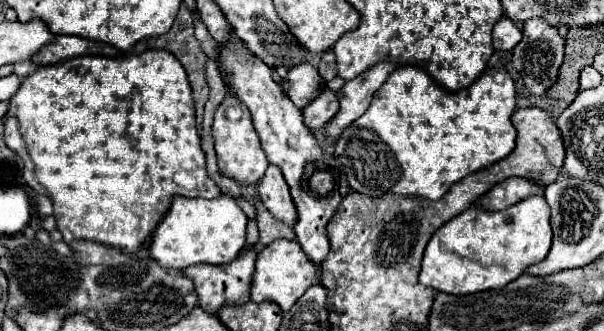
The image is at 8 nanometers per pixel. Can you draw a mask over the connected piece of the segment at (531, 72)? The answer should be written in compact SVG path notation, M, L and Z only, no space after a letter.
M540 17L528 19L522 31L524 31L524 37L512 51L512 65L524 77L524 85L528 91L532 91L534 95L544 95L558 77L558 69L564 59L564 37L554 25L546 23Z

